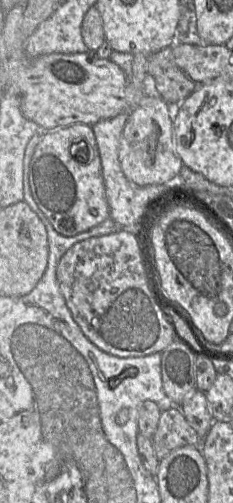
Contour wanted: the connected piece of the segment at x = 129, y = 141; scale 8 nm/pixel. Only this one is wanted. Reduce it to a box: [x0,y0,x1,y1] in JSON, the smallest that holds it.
[119,95,183,186]

